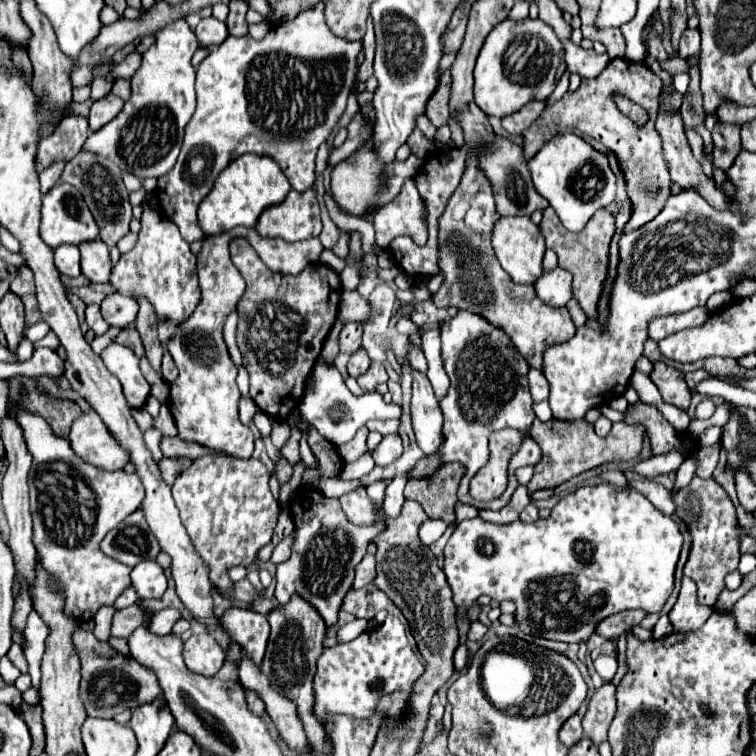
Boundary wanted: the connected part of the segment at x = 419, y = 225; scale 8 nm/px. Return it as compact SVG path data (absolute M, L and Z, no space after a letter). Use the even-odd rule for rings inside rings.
M407 180L401 188L401 194L381 208L375 214L375 240L381 248L387 248L389 242L397 236L411 236L417 244L427 242L427 222L425 222L425 204L413 184Z

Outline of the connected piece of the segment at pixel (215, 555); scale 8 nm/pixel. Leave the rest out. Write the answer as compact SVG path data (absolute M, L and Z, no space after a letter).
M205 454L173 482L173 498L183 526L201 558L209 564L209 576L217 588L231 588L227 570L233 566L249 568L257 560L257 552L273 536L281 508L269 490L269 476L269 470L257 458L239 460L225 454Z

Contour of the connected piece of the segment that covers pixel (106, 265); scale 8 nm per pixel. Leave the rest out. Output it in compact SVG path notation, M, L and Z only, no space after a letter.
M99 238L91 242L81 242L79 250L81 250L81 272L95 284L109 284L113 264L105 242L101 242Z

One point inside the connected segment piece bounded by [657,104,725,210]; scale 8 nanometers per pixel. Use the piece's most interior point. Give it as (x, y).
(686, 172)

